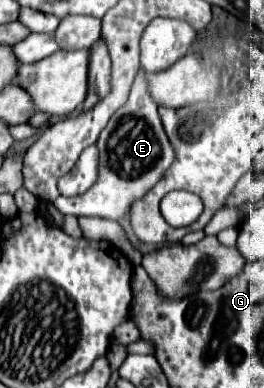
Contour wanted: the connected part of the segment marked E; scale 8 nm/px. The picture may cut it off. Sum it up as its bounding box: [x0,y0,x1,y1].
[54,71,176,221]

